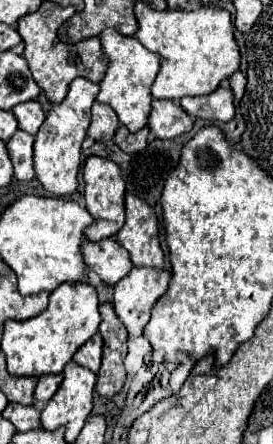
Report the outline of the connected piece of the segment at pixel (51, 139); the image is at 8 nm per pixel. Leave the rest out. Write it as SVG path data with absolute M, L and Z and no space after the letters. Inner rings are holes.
M75 78L71 82L67 98L49 110L43 126L39 128L39 132L35 136L33 162L35 162L37 180L49 192L53 192L57 196L73 194L77 190L77 172L79 172L79 164L81 164L81 144L87 136L87 128L89 128L89 120L91 120L91 106L93 106L97 94L99 94L97 82L91 82L87 78Z

